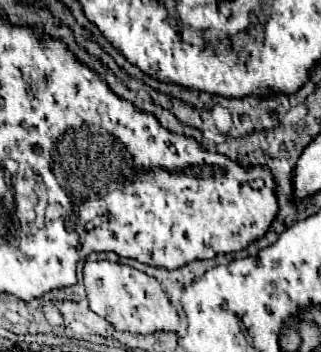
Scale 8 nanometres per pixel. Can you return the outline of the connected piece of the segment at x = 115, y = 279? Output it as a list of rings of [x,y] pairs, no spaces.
[[[102,260],[102,262],[86,262],[84,266],[84,286],[88,294],[90,308],[108,320],[118,330],[128,330],[132,334],[152,334],[158,330],[174,332],[178,330],[180,318],[164,294],[158,280],[146,276],[140,270],[130,266]]]

